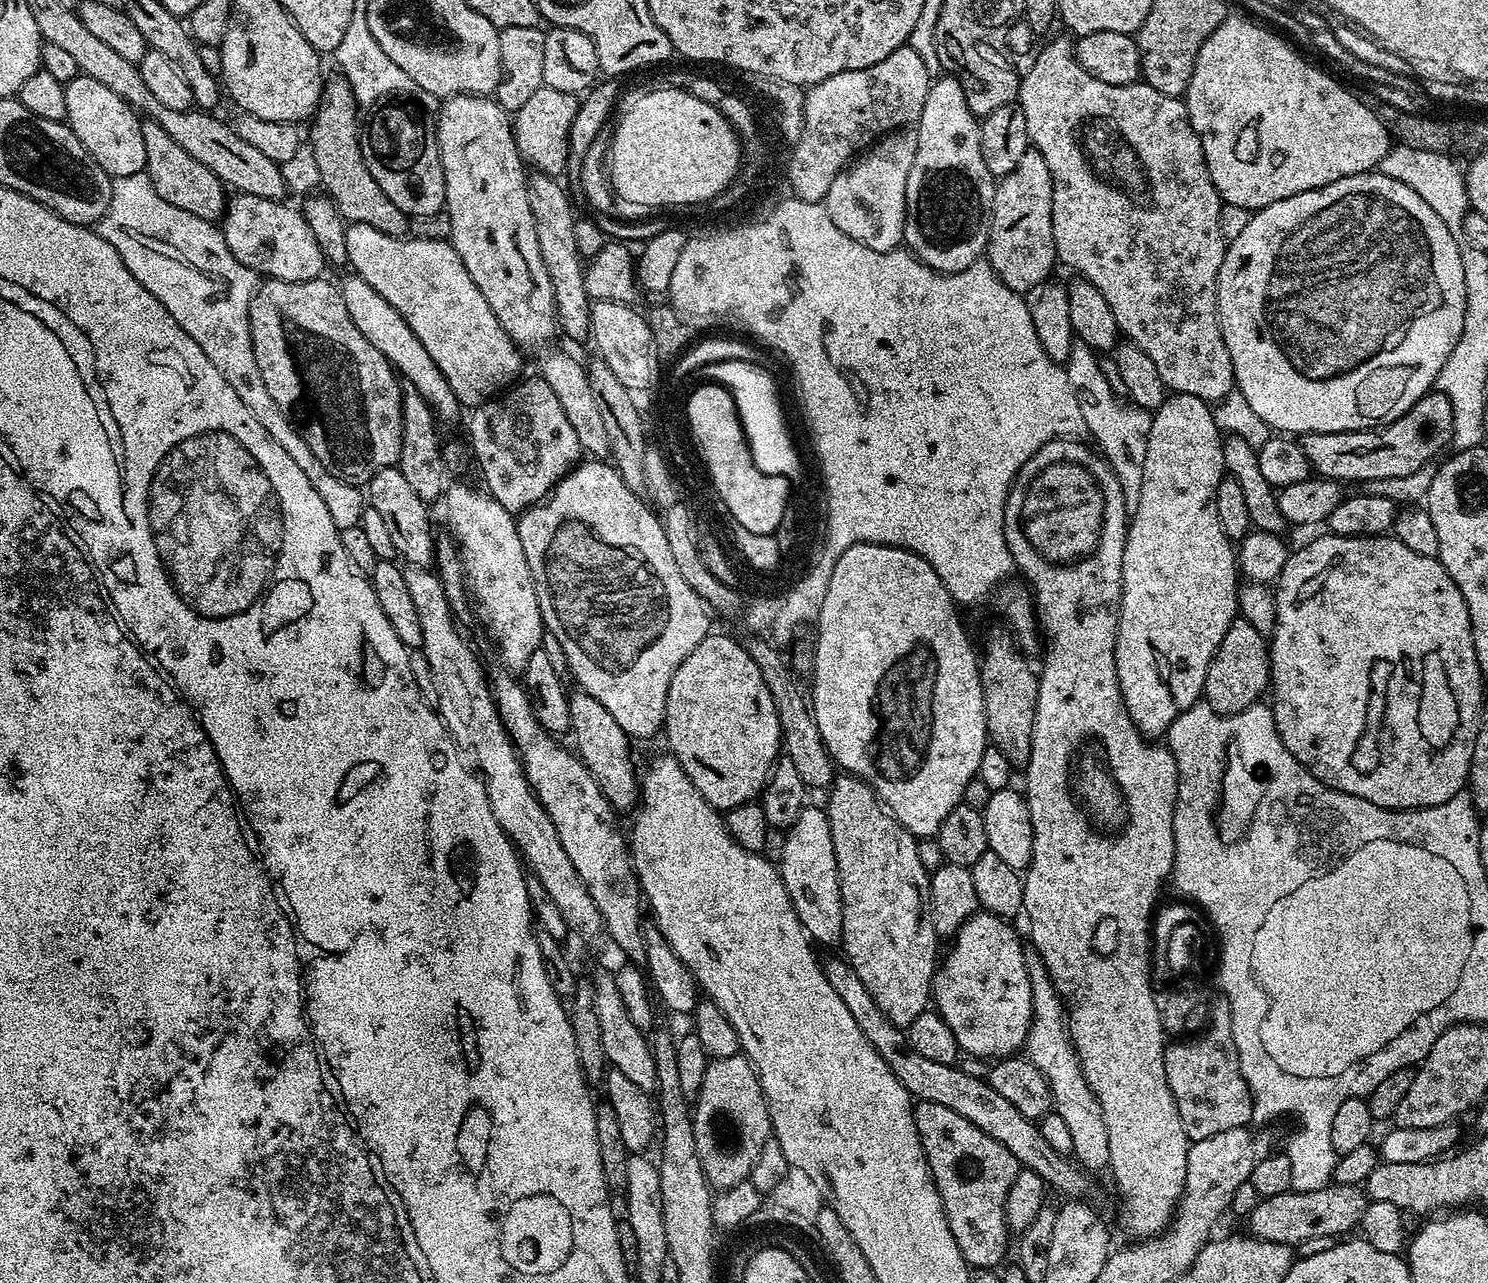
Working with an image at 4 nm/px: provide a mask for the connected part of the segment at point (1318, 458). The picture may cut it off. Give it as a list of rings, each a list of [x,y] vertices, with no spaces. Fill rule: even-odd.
[[[1435,390],[1422,397],[1409,412],[1382,428],[1362,432],[1306,432],[1298,443],[1309,469],[1326,480],[1384,480],[1402,478],[1429,467],[1432,459],[1452,442],[1452,407]]]

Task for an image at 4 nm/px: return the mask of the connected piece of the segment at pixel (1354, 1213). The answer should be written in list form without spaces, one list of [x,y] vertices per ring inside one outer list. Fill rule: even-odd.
[[[1327,1184],[1322,1190],[1297,1192],[1295,1190],[1281,1196],[1270,1196],[1261,1199],[1260,1205],[1247,1217],[1251,1235],[1259,1240],[1269,1240],[1289,1246],[1297,1246],[1303,1240],[1320,1240],[1323,1236],[1340,1238],[1352,1227],[1361,1223],[1364,1211],[1370,1200],[1365,1195],[1365,1189],[1355,1184]]]

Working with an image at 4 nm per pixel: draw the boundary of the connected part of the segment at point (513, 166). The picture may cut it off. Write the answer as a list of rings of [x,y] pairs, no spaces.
[[[449,96],[438,115],[434,127],[444,171],[444,208],[450,218],[451,244],[506,334],[521,349],[540,348],[558,336],[554,286],[546,262],[542,262],[534,214],[530,214],[529,181],[526,172],[524,176],[526,165],[516,145],[513,121],[501,104],[487,96]]]

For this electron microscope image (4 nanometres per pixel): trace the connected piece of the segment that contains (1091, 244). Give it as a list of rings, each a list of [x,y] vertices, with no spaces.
[[[1052,40],[1041,52],[1039,49],[1035,53],[1028,73],[1026,71],[1023,73],[1018,93],[1018,103],[1022,114],[1026,117],[1026,134],[1031,147],[1036,148],[1038,154],[1042,154],[1042,158],[1046,158],[1046,166],[1050,170],[1052,225],[1059,263],[1069,264],[1076,271],[1077,277],[1090,281],[1102,292],[1102,297],[1106,298],[1106,302],[1110,304],[1114,318],[1117,320],[1119,331],[1131,343],[1146,350],[1146,354],[1150,354],[1154,366],[1158,366],[1158,374],[1162,374],[1165,389],[1182,394],[1194,394],[1209,402],[1225,400],[1234,391],[1236,375],[1234,366],[1230,362],[1230,350],[1226,350],[1226,342],[1222,338],[1220,329],[1220,319],[1216,313],[1218,270],[1222,270],[1222,258],[1226,247],[1220,225],[1222,201],[1210,178],[1202,142],[1190,122],[1188,107],[1185,106],[1183,99],[1162,94],[1143,82],[1126,86],[1110,86],[1110,82],[1102,82],[1094,73],[1087,72],[1081,66],[1076,58],[1073,41],[1068,40]]]

